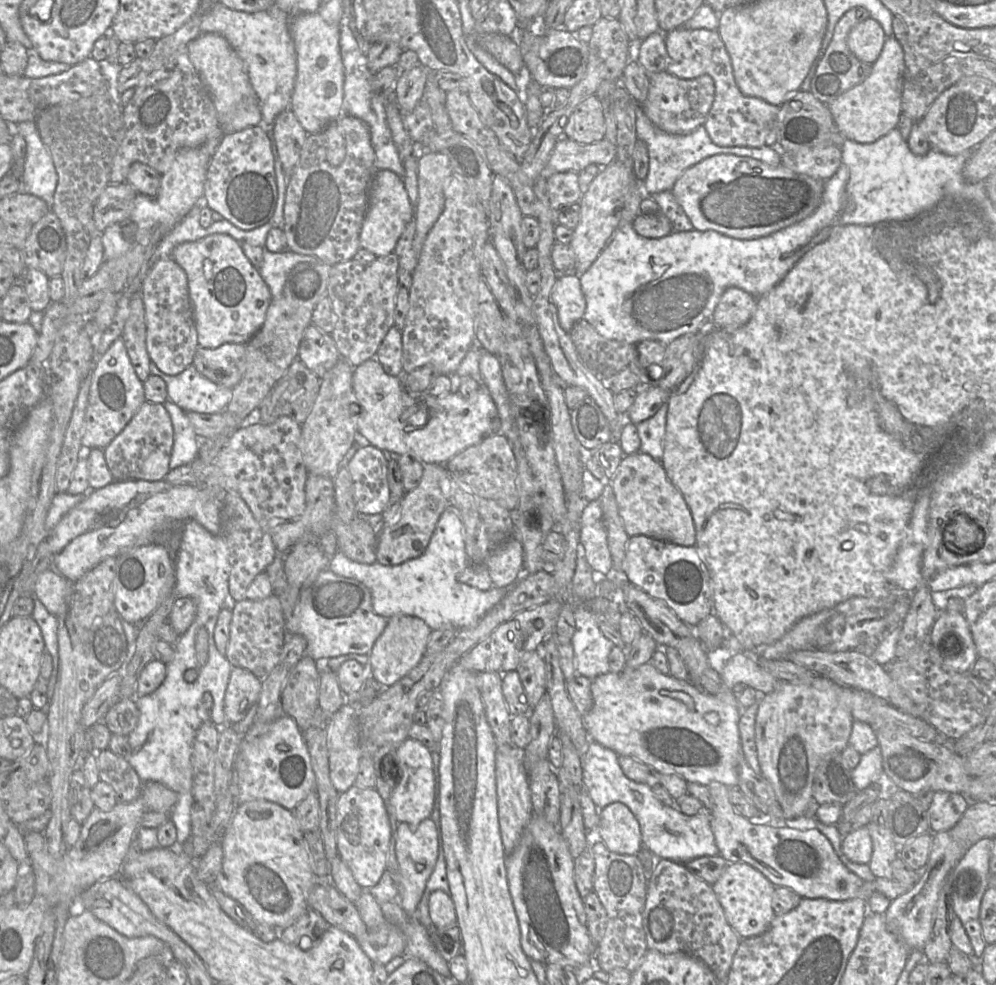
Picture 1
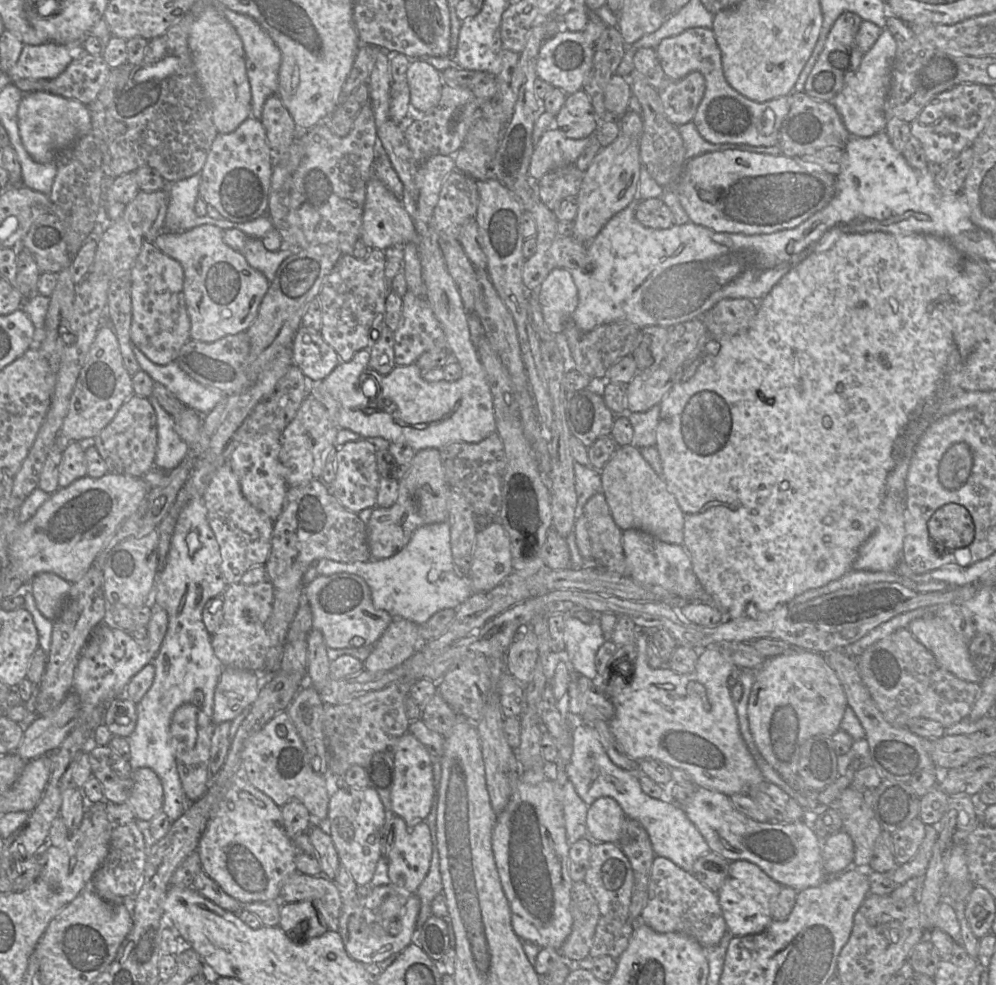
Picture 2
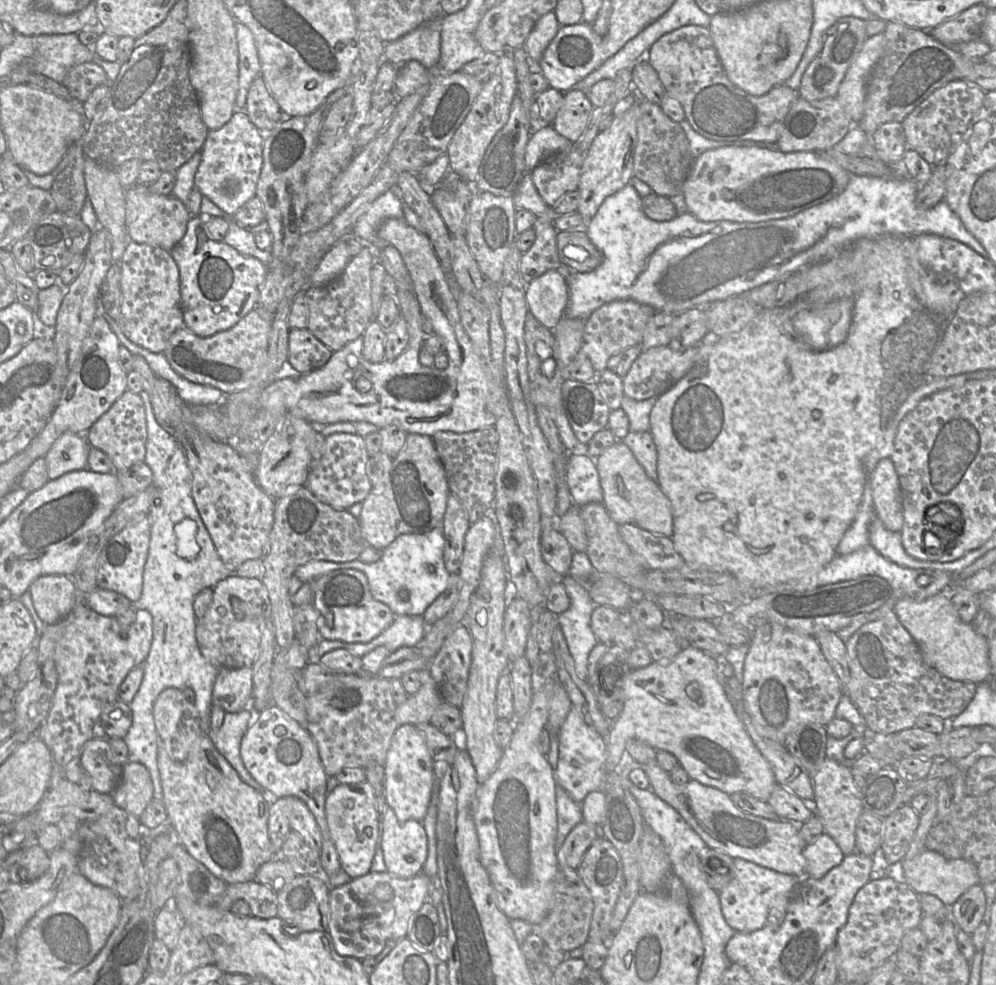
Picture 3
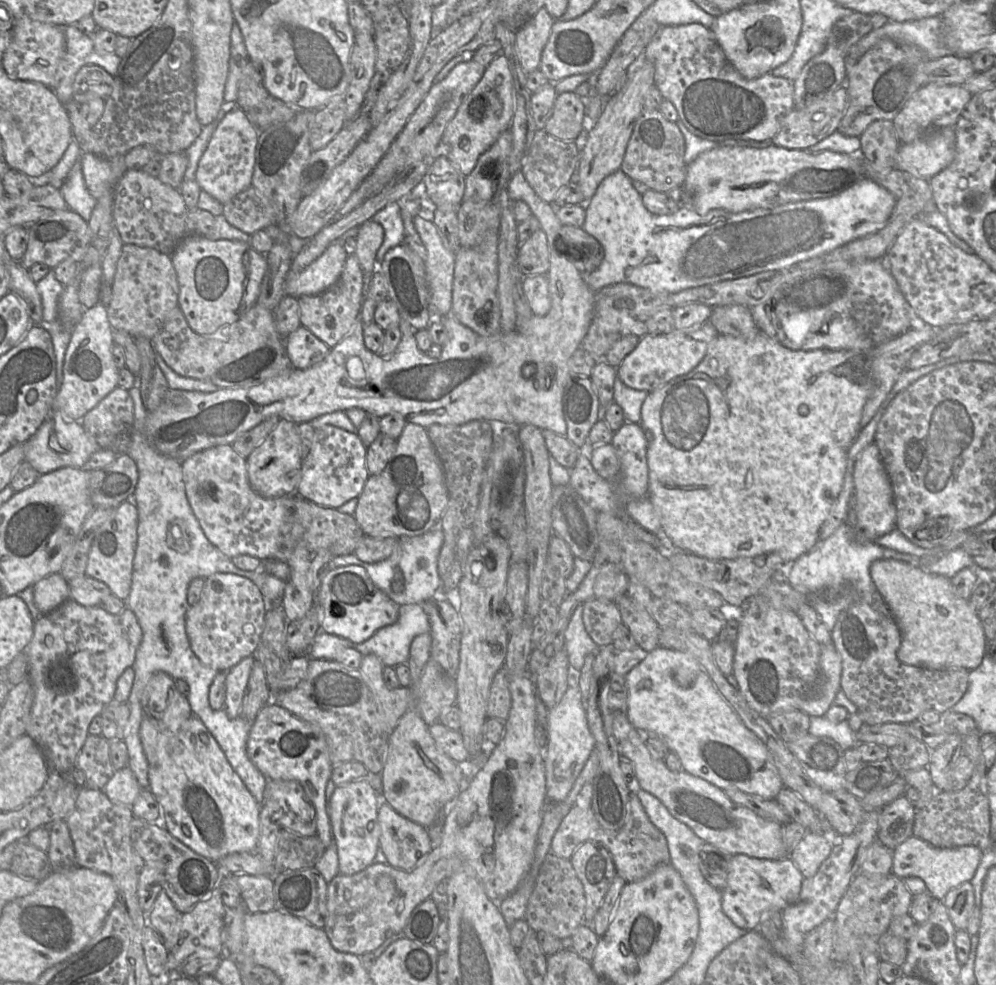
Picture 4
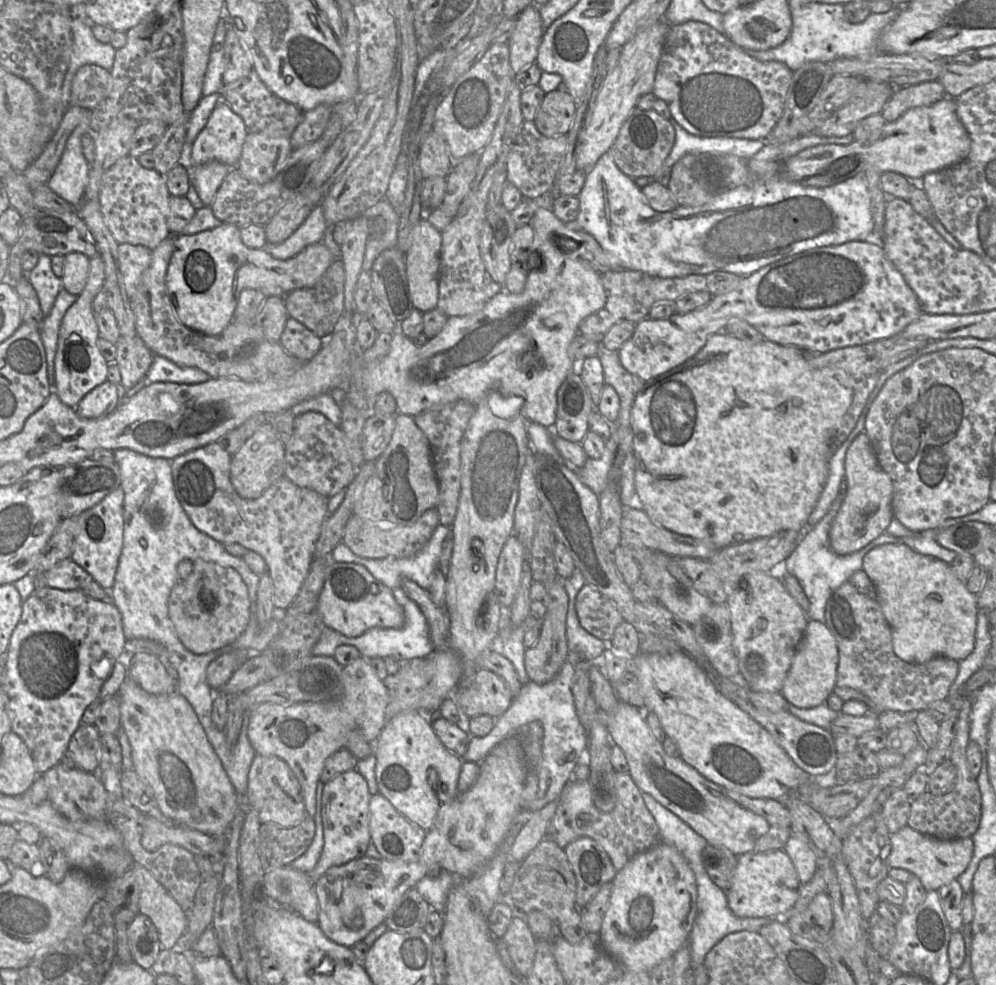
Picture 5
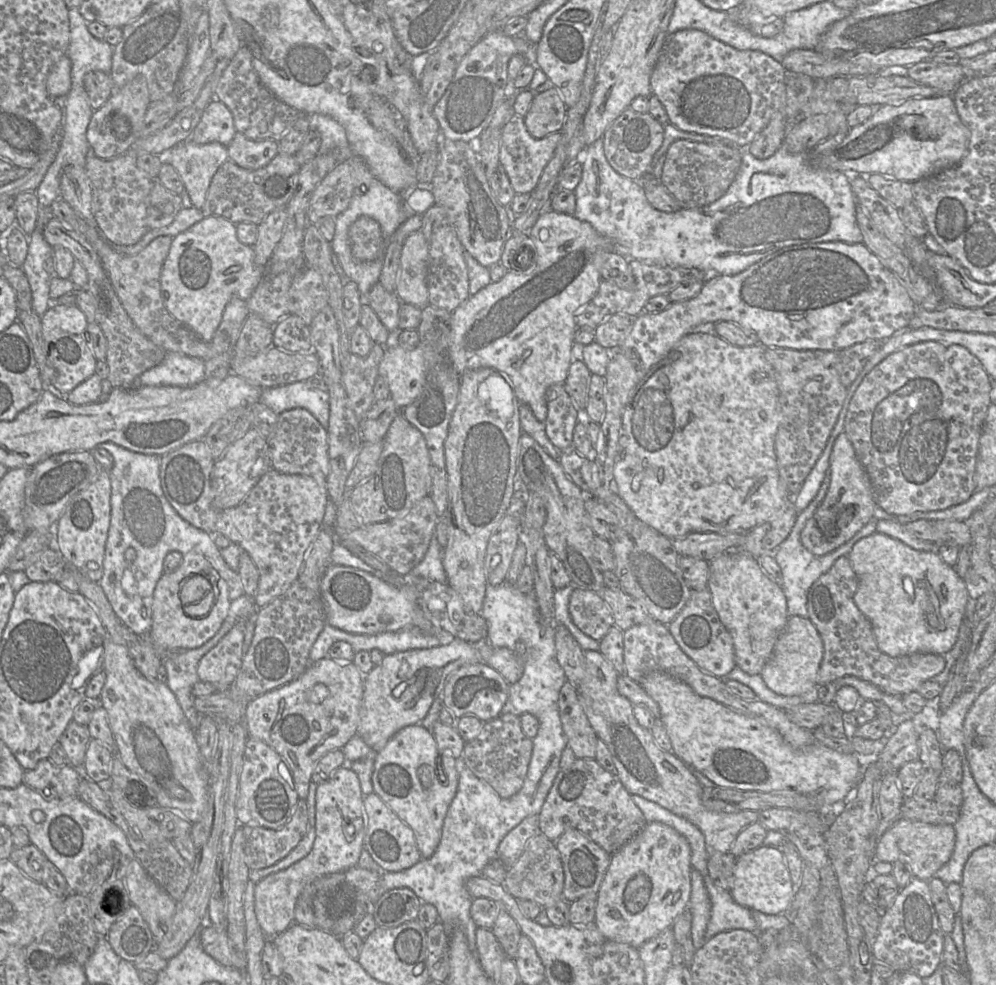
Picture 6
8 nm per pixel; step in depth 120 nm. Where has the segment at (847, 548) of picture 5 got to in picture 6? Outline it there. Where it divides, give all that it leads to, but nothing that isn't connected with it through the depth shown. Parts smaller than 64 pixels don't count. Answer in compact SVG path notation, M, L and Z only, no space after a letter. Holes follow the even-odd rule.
M840 434L830 455L830 484L825 497L801 532L802 545L814 555L825 555L852 539L867 523L875 519L876 501L870 479L859 462L855 450L846 434Z

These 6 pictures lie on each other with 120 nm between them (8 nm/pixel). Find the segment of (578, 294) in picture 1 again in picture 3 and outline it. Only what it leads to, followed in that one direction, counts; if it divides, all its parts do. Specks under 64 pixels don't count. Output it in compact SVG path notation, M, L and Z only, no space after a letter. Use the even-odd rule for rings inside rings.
M558 269L549 270L526 284L530 313L546 328L554 329L565 315L569 301L566 276Z

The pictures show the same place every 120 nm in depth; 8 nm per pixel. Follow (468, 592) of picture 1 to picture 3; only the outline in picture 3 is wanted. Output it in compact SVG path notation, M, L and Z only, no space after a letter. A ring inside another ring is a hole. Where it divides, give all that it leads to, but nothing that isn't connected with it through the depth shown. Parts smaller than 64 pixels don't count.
M440 525L428 533L403 534L383 550L381 558L366 564L360 560L351 562L310 561L299 566L294 576L304 582L314 582L317 578L340 569L355 569L363 572L373 597L387 605L395 616L423 616L427 608L445 591L450 578L444 564L444 530Z

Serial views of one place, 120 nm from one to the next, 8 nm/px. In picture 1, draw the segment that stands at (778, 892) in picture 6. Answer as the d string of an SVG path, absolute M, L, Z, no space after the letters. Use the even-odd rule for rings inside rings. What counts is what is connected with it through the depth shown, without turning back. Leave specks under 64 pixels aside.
M747 863L727 864L719 880L712 886L729 925L741 939L766 932L774 914L772 902L775 885L763 873Z

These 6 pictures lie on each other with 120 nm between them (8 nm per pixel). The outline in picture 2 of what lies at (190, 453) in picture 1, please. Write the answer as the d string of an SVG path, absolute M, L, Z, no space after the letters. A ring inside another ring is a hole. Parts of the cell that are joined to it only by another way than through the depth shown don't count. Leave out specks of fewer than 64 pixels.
M153 396L148 397L157 416L158 442L154 467L171 471L177 468L190 454L190 447L177 434L174 419Z

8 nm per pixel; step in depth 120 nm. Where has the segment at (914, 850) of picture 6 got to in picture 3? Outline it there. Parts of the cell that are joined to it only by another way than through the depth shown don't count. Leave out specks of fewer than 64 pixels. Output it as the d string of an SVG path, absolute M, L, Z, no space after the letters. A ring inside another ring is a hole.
M925 849L911 860L903 859L892 867L917 894L932 894L947 906L953 905L970 887L979 884L978 869L973 862L959 858L946 858L929 849Z

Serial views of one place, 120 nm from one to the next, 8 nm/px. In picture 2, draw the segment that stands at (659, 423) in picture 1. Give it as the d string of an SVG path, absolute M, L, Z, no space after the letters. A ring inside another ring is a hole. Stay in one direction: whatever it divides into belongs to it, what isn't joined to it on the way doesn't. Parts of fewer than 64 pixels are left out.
M656 404L645 412L631 412L625 409L620 415L626 416L633 427L632 445L637 448L656 445L656 430L659 422L661 405Z

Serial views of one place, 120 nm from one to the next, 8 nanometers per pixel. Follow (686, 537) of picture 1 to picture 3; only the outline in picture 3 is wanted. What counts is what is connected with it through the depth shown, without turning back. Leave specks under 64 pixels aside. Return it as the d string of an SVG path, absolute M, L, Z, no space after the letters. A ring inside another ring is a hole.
M616 441L605 449L595 462L603 490L603 504L619 526L634 524L653 534L672 537L673 513L669 499L659 484L647 476L631 450L622 441Z

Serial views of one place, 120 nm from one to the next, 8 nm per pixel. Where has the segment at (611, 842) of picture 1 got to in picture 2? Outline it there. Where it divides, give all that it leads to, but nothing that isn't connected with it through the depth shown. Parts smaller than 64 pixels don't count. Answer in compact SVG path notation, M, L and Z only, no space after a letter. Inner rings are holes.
M600 797L589 806L588 836L595 842L618 842L627 816L612 797Z

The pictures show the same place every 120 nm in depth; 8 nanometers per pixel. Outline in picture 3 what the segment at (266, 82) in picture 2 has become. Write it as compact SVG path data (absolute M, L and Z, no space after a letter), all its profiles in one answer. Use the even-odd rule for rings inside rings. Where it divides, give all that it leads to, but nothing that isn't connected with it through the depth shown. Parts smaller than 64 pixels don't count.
M239 21L235 22L238 43L238 92L236 96L236 110L245 111L249 88L260 76L261 65L254 37L247 26Z

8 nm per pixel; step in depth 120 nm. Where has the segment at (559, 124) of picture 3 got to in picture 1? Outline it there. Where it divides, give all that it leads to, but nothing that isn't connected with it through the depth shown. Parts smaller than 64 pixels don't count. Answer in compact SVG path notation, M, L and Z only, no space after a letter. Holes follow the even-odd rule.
M596 96L587 97L575 107L563 133L563 136L581 144L591 144L605 138L603 109Z

